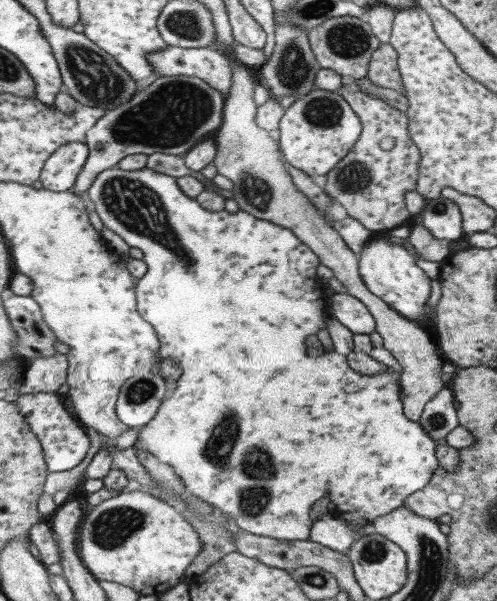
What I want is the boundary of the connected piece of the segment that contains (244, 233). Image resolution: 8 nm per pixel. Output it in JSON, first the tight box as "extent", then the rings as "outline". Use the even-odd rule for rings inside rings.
{"extent":[87,165,439,541],"outline":[[[147,165],[137,170],[114,167],[103,171],[97,175],[87,199],[106,228],[118,233],[132,248],[144,252],[148,271],[137,283],[139,312],[159,333],[162,357],[171,357],[183,369],[182,377],[176,382],[176,389],[165,398],[155,419],[142,427],[134,449],[150,451],[163,463],[174,466],[191,496],[220,509],[247,532],[286,541],[310,539],[314,522],[312,505],[326,495],[335,504],[336,515],[340,519],[359,525],[357,537],[360,538],[373,533],[374,523],[379,517],[403,507],[408,497],[431,483],[439,468],[436,440],[430,437],[420,422],[412,421],[405,413],[403,400],[400,401],[401,374],[388,370],[373,376],[362,375],[354,371],[345,356],[337,353],[334,348],[329,352],[324,350],[319,357],[308,357],[306,339],[310,335],[318,335],[323,329],[328,330],[327,309],[330,297],[327,294],[327,281],[318,279],[320,256],[296,237],[292,229],[276,225],[273,221],[261,220],[240,209],[235,213],[224,209],[208,211],[196,199],[183,192],[177,177],[160,173]]]}

